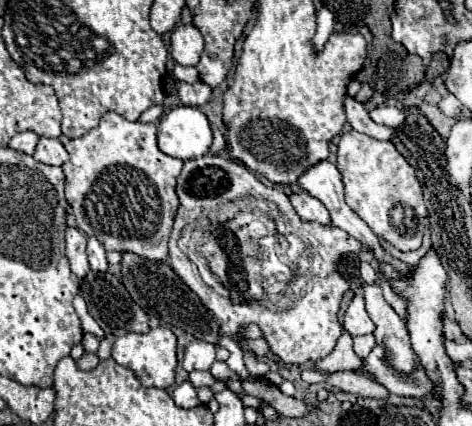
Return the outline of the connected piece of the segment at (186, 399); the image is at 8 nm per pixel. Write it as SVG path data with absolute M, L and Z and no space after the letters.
M190 380L182 382L180 386L176 386L172 398L174 398L174 404L176 404L178 408L194 408L194 406L200 406L200 404L202 404L202 402L198 400L196 388L190 384Z

